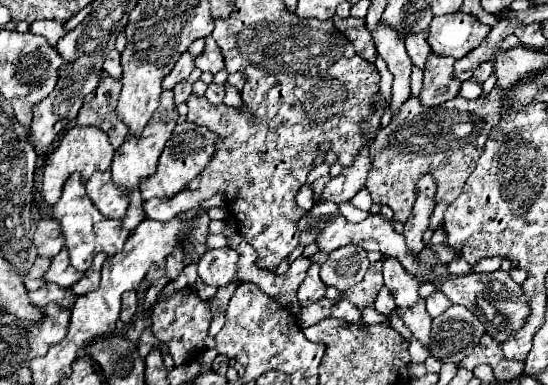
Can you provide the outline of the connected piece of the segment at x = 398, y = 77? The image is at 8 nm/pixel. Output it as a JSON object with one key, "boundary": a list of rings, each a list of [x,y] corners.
{"boundary":[[[383,21],[377,23],[375,29],[369,31],[377,53],[387,61],[389,71],[393,73],[393,97],[391,97],[391,113],[397,113],[397,109],[409,99],[409,75],[411,75],[411,61],[405,51],[403,39],[391,25],[385,25]]]}

